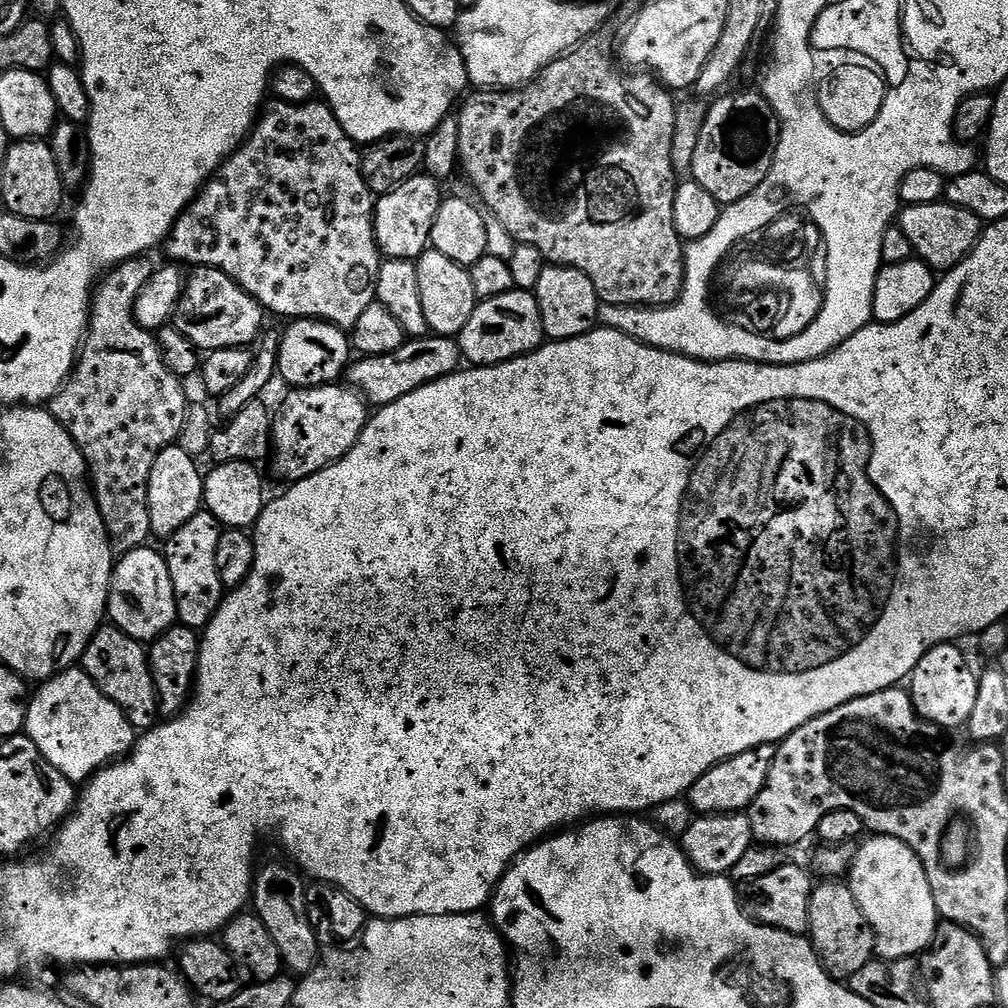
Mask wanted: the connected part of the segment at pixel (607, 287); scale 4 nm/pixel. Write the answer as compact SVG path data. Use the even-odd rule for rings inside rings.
M593 34L581 41L572 51L550 62L535 80L515 90L480 90L463 101L456 120L456 150L458 164L476 187L478 195L488 206L487 211L499 218L514 241L537 248L545 261L552 266L576 268L594 286L597 298L604 304L622 308L665 308L673 304L684 288L685 241L680 239L674 226L674 198L678 187L678 175L671 164L671 146L674 139L675 116L678 105L672 101L673 93L661 86L651 75L616 72L612 65L614 44L603 34Z

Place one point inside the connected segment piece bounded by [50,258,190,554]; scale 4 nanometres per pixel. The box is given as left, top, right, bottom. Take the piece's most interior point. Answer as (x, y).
(122, 405)

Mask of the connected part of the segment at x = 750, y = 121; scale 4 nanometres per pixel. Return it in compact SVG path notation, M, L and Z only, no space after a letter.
M731 92L711 101L690 171L691 179L722 206L747 200L764 181L776 153L776 139L780 137L780 120L763 94Z

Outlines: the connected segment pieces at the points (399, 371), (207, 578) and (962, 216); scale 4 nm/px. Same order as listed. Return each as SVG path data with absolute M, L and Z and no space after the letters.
M429 334L409 339L389 356L366 356L357 359L347 369L346 380L351 387L359 391L369 405L383 406L398 402L398 398L406 398L406 394L430 382L446 378L450 373L457 371L461 364L460 346L455 339Z
M202 510L186 526L182 526L173 536L167 537L162 555L170 570L170 582L176 595L176 610L179 623L188 628L207 629L212 616L220 609L220 601L226 595L224 583L218 574L218 542L222 525L207 510Z
M947 202L907 206L899 213L898 226L902 234L906 234L913 253L933 270L959 266L972 253L982 231L978 214L970 214L970 210L962 210Z

